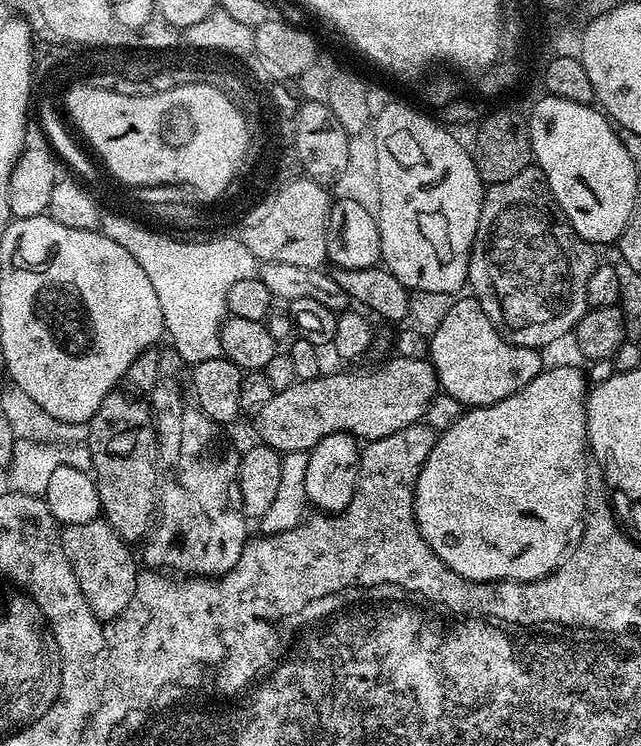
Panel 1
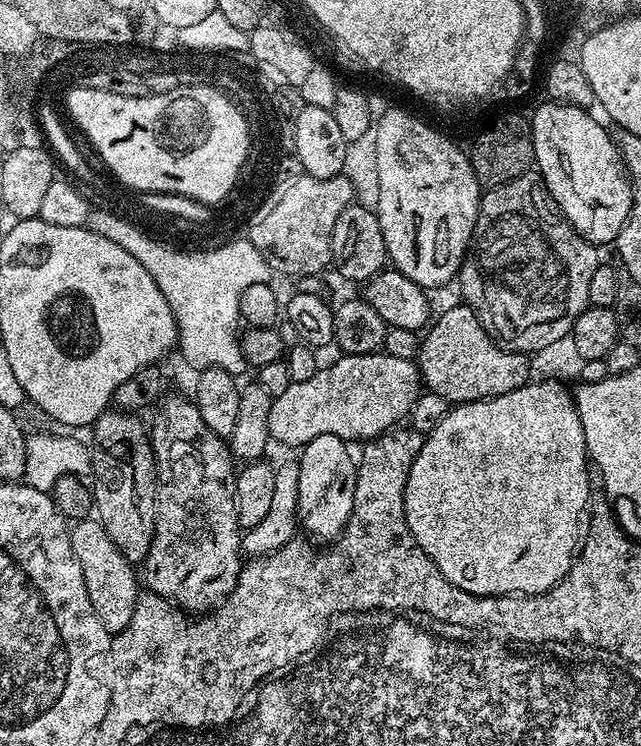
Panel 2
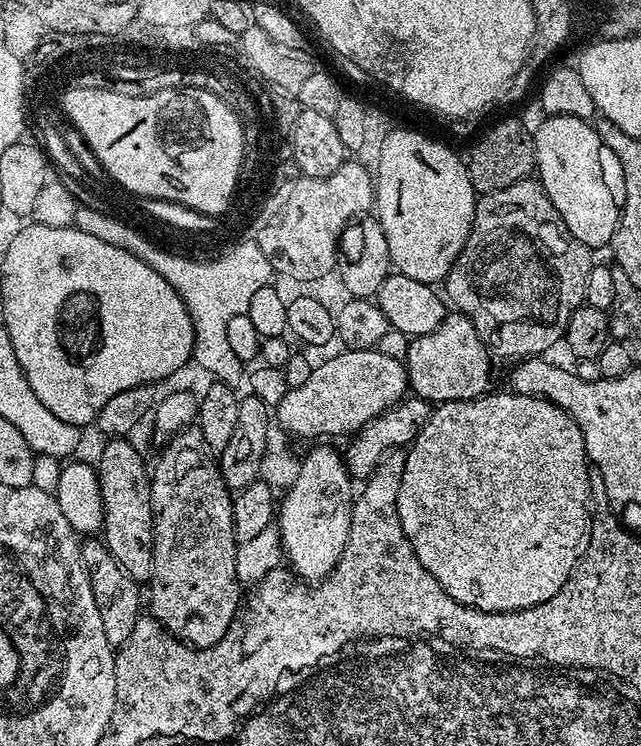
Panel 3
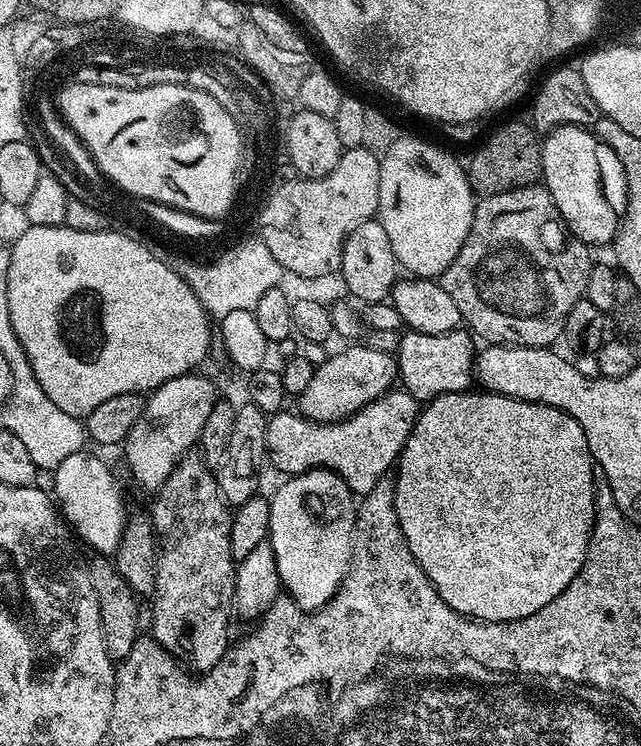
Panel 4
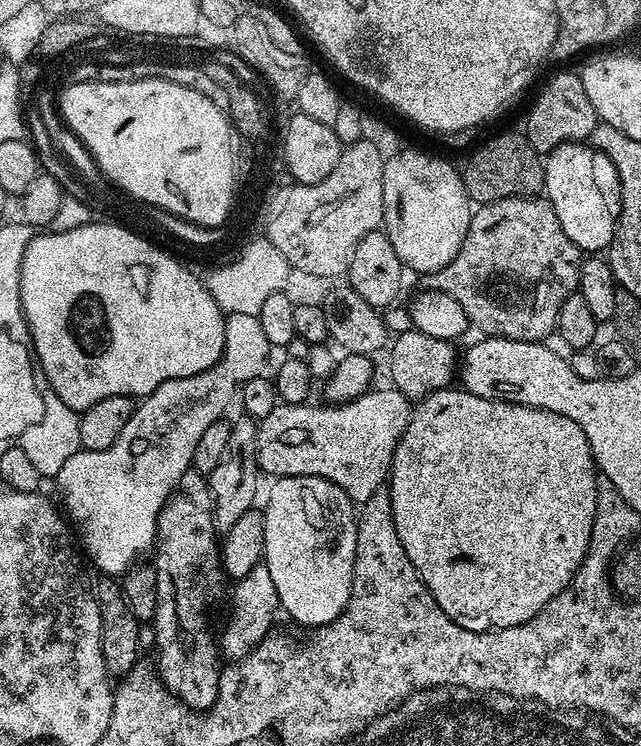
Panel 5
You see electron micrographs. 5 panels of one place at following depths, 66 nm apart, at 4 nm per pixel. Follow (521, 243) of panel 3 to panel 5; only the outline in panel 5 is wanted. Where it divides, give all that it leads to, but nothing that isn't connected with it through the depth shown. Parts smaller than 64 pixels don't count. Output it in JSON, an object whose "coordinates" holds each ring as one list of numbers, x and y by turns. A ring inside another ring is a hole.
{"coordinates":[[519,196,518,198,502,198,498,202,490,202,489,204,479,205,473,211,472,221,466,230,466,238,462,242,462,246,458,250,456,257,447,264,442,270,425,275,423,277,423,287,428,290,437,292,445,292,450,294,450,298,455,298,462,305,462,310,466,310,466,318,469,325,473,329,481,328,484,336,505,336,511,340,534,340,537,342,547,341,548,335,556,332,556,319,558,318,558,310,562,306,562,302,566,302,566,298,571,292,577,291,580,287,580,265,582,263,582,253,580,247,574,242,570,242,570,238,566,238,566,230,562,230,562,222,558,222,558,214,554,214,551,204,544,198,529,198,527,196]]}

